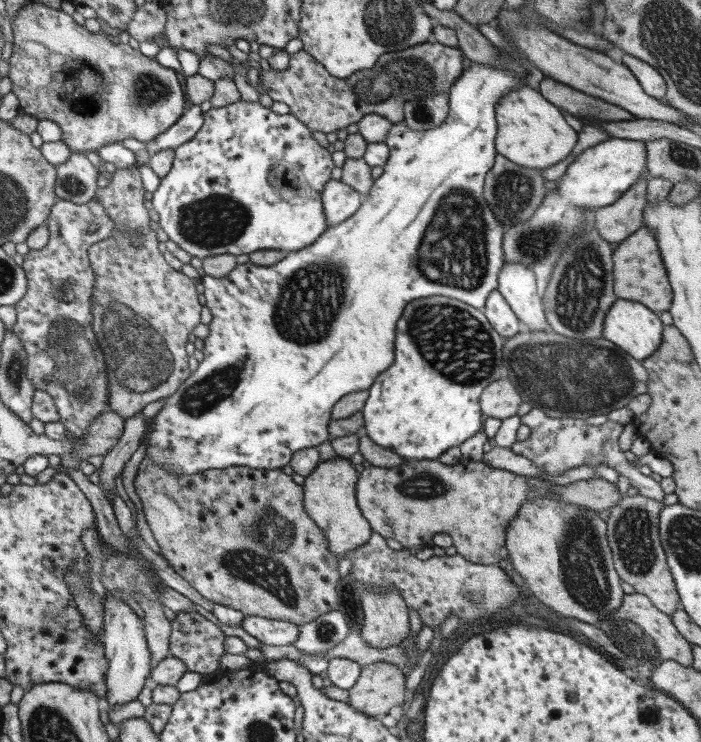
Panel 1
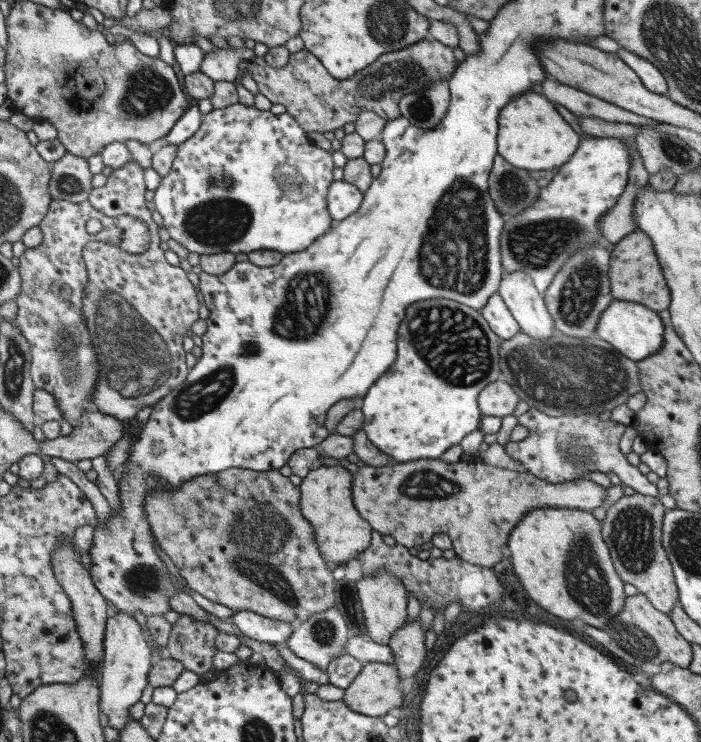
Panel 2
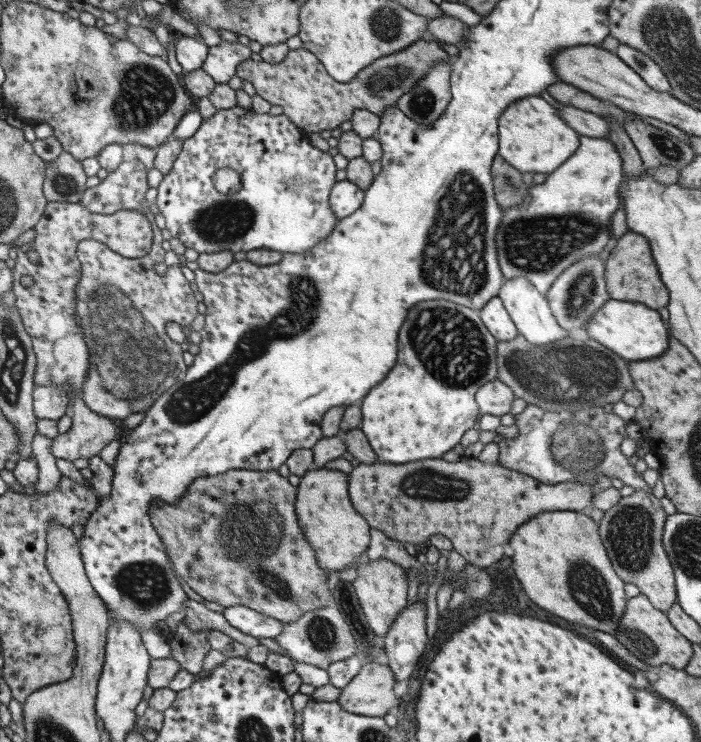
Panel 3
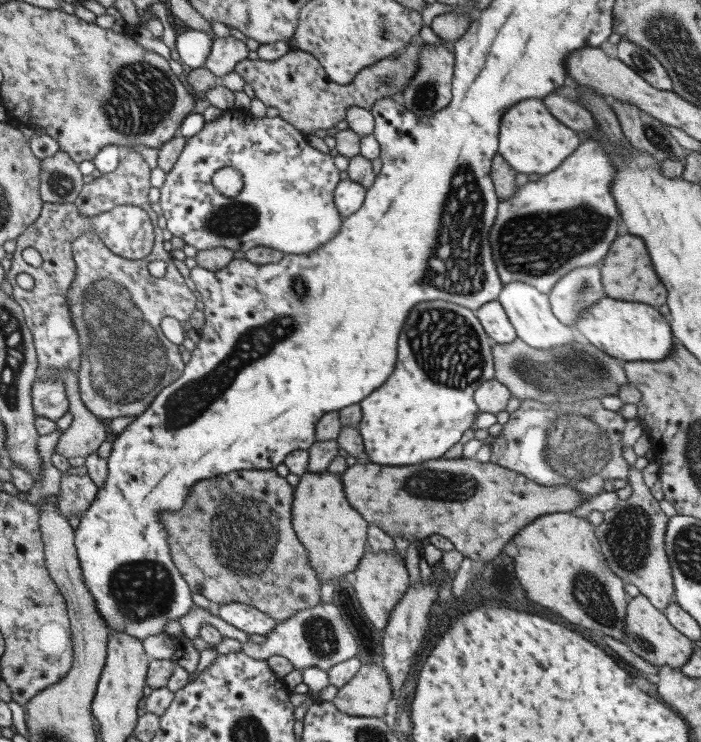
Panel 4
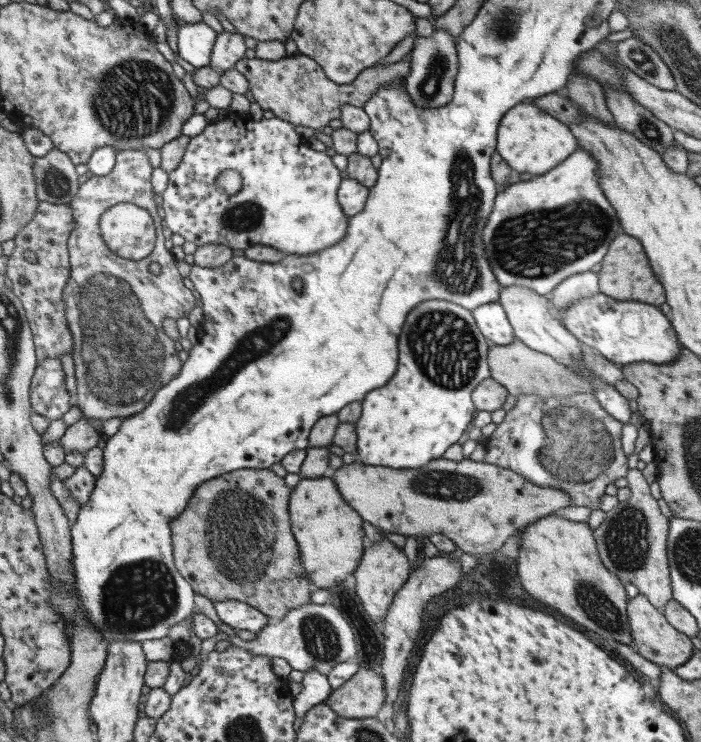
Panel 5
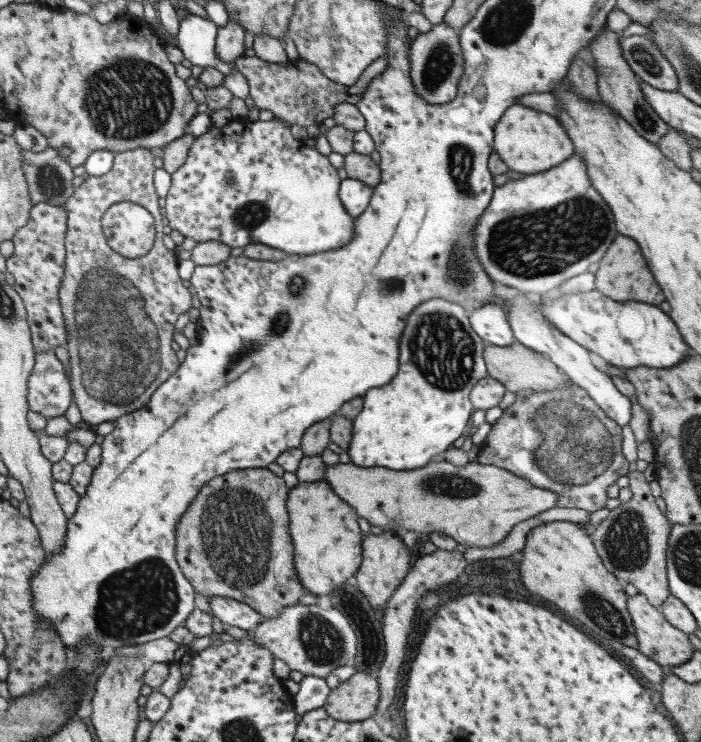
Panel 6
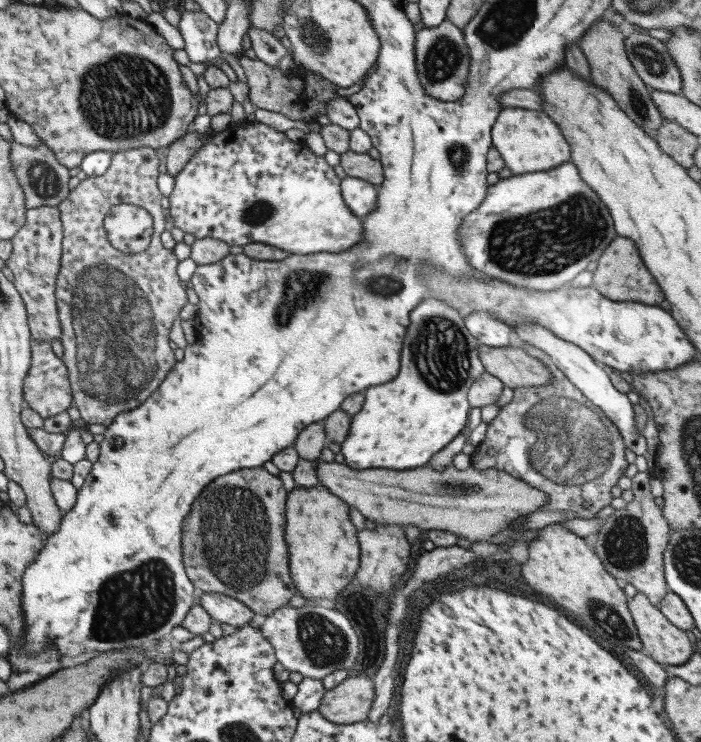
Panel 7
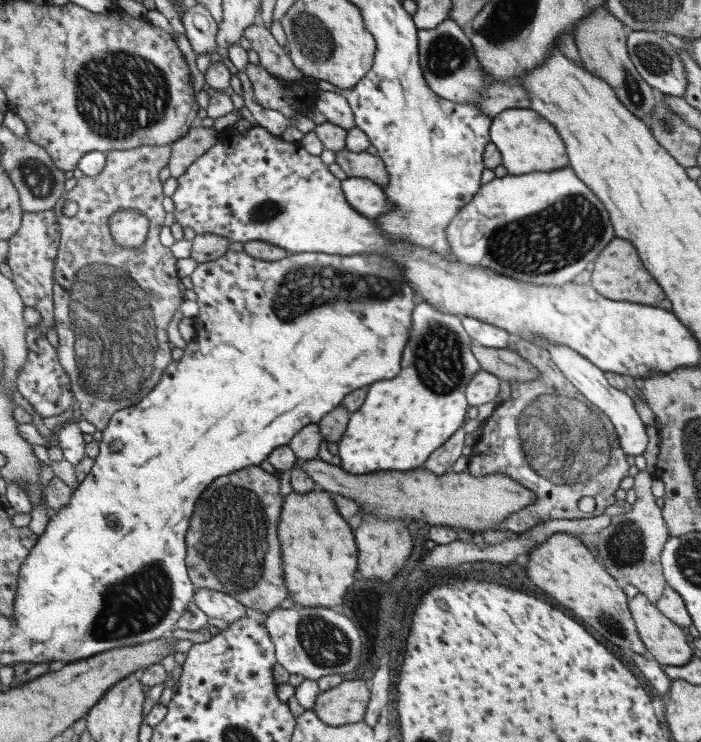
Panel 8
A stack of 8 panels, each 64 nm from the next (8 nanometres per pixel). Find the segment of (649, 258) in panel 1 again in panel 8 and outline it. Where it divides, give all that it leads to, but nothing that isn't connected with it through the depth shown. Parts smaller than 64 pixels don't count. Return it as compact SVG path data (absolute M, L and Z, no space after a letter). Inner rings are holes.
M614 238L596 258L596 266L592 272L592 286L610 300L630 301L650 306L660 306L660 302L666 298L662 288L656 284L656 280L646 272L642 266L636 248L620 238Z

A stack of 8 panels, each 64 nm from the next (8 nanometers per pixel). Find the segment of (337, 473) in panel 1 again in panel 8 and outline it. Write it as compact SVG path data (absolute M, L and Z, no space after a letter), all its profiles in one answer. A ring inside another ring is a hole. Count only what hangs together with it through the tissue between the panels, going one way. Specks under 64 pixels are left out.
M314 490L284 497L277 527L283 580L288 597L299 607L334 608L342 605L344 594L354 584L358 550L356 538L337 512L329 493Z

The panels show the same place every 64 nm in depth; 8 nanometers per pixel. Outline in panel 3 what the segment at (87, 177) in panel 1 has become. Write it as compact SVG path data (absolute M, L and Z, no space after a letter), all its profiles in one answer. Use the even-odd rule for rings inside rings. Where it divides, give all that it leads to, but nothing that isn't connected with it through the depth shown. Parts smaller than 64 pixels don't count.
M63 151L56 160L46 163L42 190L48 202L80 202L86 191L86 173L82 162Z

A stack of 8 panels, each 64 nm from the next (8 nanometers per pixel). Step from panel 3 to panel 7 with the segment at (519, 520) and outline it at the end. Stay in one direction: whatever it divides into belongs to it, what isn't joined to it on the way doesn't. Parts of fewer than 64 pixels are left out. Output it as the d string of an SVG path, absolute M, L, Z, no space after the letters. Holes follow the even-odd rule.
M333 461L316 463L316 474L319 484L348 506L356 508L371 525L403 528L412 525L420 530L442 530L463 536L472 543L489 542L489 537L503 529L511 529L513 522L540 510L549 500L544 492L496 468L478 470L470 466L458 470L448 466L446 470L436 472L428 465L406 472L383 468L359 471Z

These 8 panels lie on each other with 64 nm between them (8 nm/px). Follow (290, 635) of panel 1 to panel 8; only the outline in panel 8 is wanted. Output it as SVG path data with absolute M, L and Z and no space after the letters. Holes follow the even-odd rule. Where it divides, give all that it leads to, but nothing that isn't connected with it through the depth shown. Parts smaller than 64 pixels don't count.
M195 587L195 592L193 601L209 618L220 619L231 624L247 615L247 607L244 604L222 591Z

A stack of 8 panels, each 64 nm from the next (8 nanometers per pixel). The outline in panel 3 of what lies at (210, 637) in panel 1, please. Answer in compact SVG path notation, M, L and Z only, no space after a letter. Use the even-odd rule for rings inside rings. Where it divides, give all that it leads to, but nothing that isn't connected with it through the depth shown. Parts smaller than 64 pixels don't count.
M183 621L176 628L176 631L167 633L171 657L180 664L182 669L195 675L204 670L202 668L204 657L211 649L208 640L206 640L209 630L191 632Z

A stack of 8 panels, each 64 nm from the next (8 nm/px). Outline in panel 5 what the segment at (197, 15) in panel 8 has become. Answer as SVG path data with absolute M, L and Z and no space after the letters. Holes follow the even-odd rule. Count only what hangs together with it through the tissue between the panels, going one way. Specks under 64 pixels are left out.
M204 22L186 24L178 30L177 50L180 58L192 64L196 70L208 67L217 32Z

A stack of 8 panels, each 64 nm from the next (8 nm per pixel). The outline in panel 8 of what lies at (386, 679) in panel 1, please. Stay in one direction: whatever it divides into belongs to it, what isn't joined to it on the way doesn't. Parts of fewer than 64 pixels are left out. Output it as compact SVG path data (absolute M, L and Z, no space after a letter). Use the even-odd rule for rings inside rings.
M344 680L338 686L321 692L312 711L324 724L354 724L364 719L370 693L366 680Z

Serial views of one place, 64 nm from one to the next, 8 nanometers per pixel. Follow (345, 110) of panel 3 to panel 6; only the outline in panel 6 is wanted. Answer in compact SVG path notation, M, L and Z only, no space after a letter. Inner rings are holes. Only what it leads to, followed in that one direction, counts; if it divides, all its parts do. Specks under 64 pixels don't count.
M240 57L235 66L247 79L249 95L255 106L261 110L270 110L277 118L290 125L299 124L306 127L311 124L320 125L325 118L334 116L334 105L348 102L358 104L362 95L349 95L347 88L334 83L318 70L316 64L304 60L295 60L288 64L272 64L257 57Z

